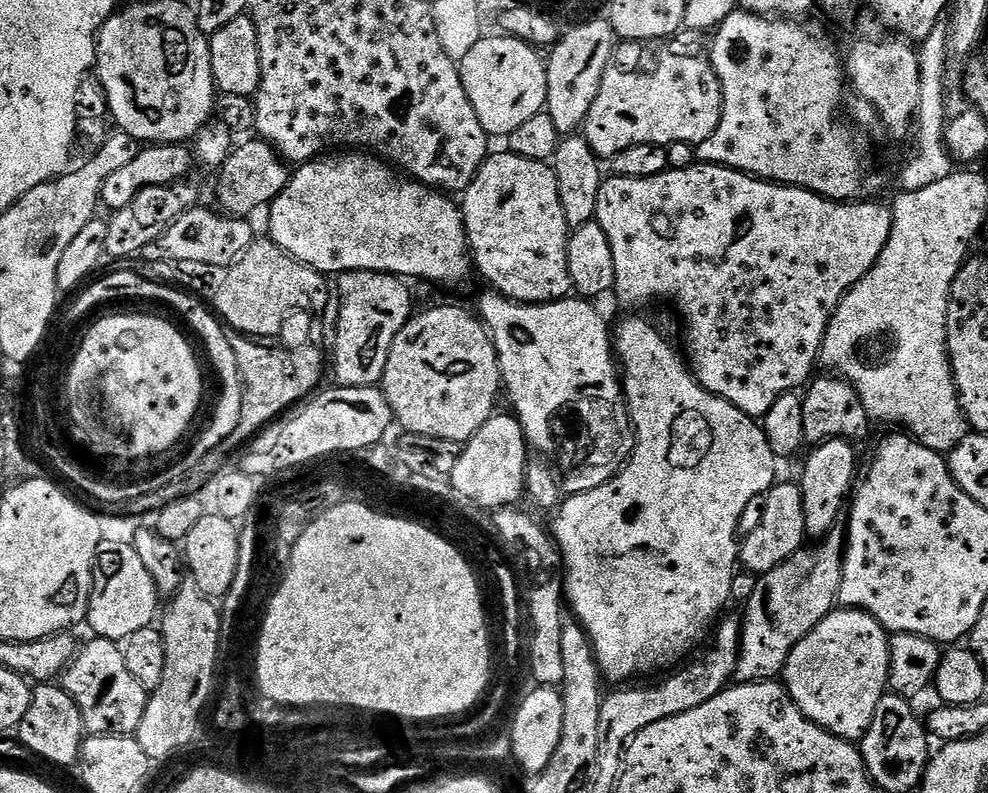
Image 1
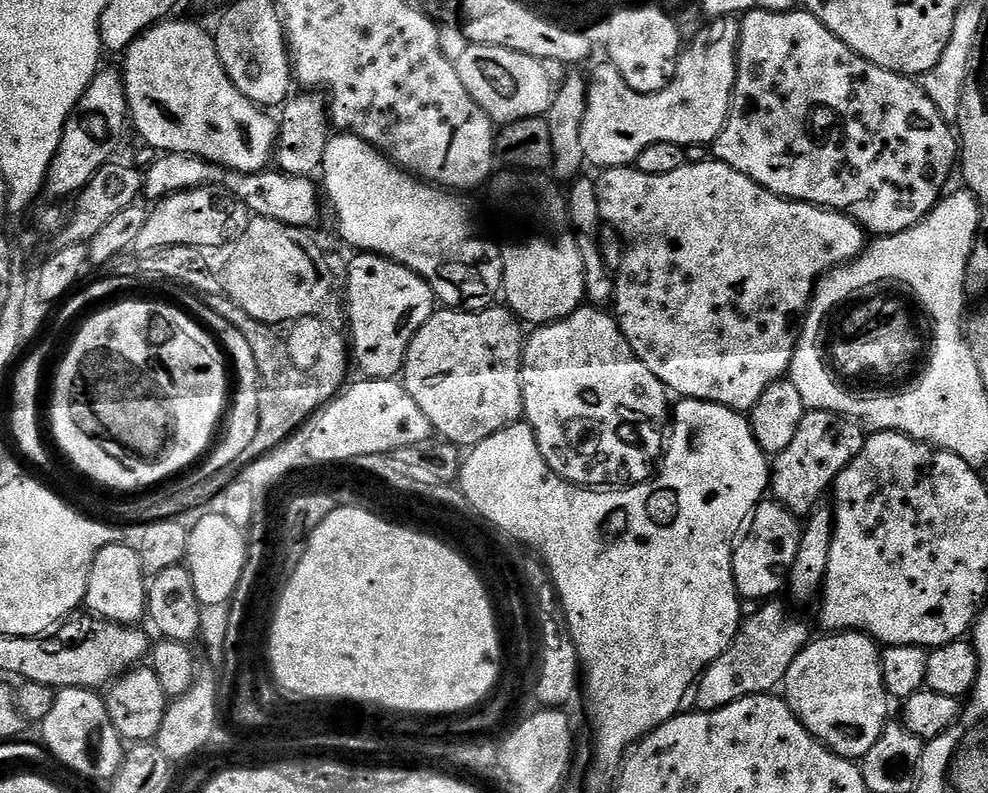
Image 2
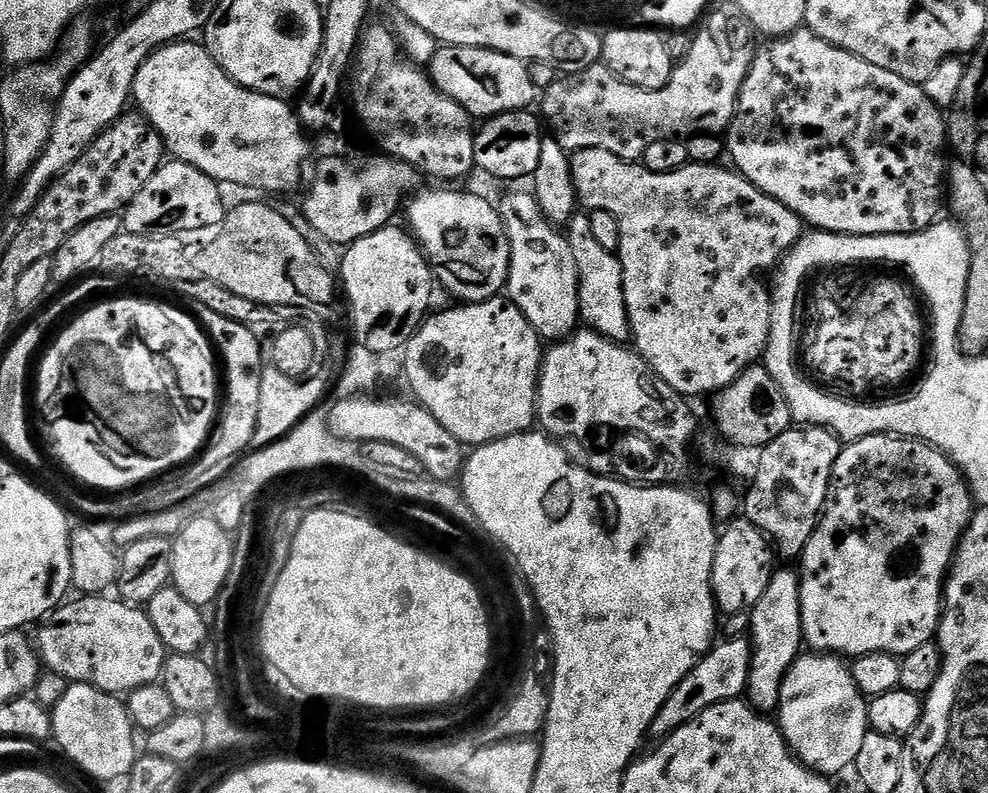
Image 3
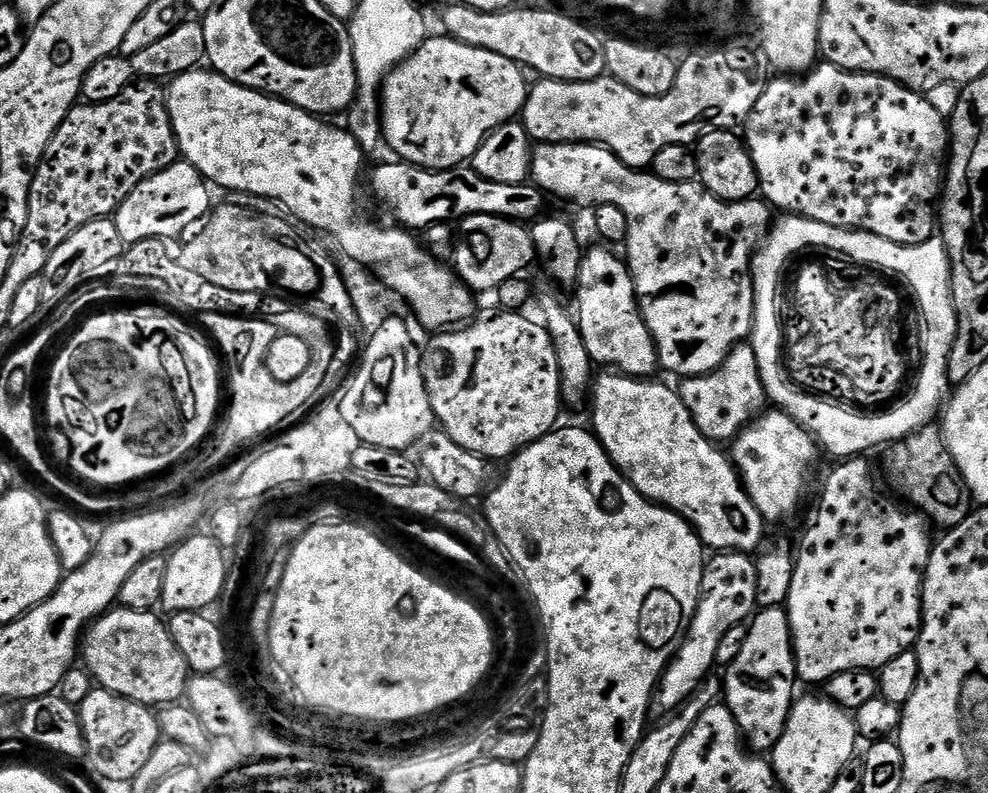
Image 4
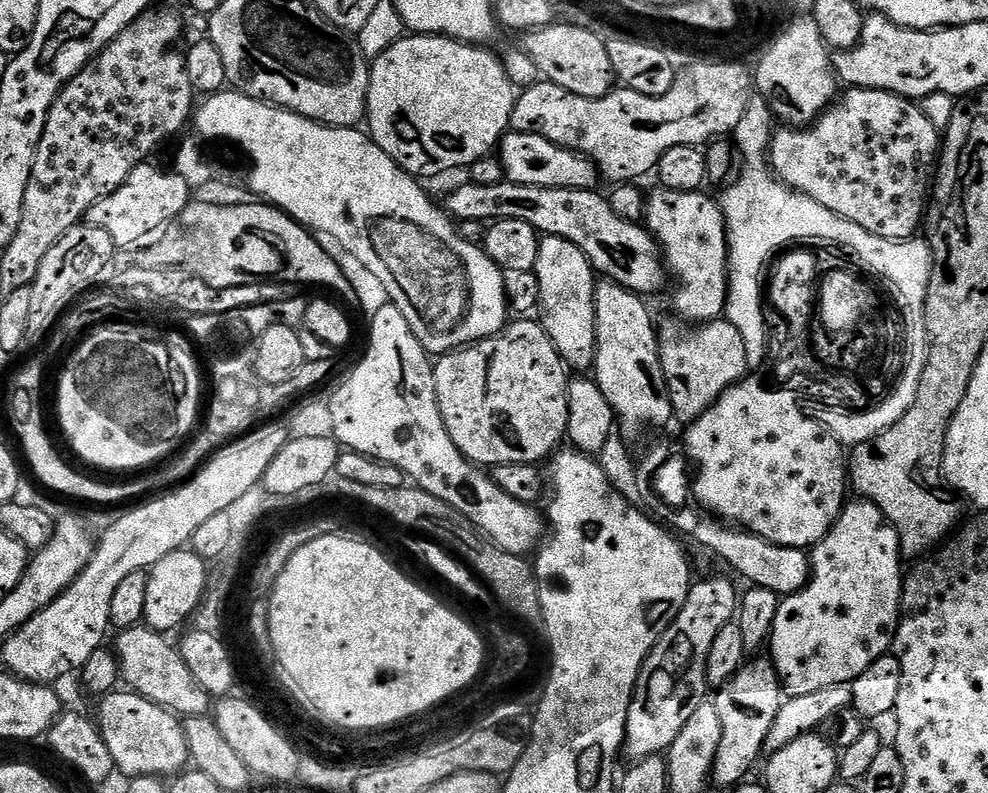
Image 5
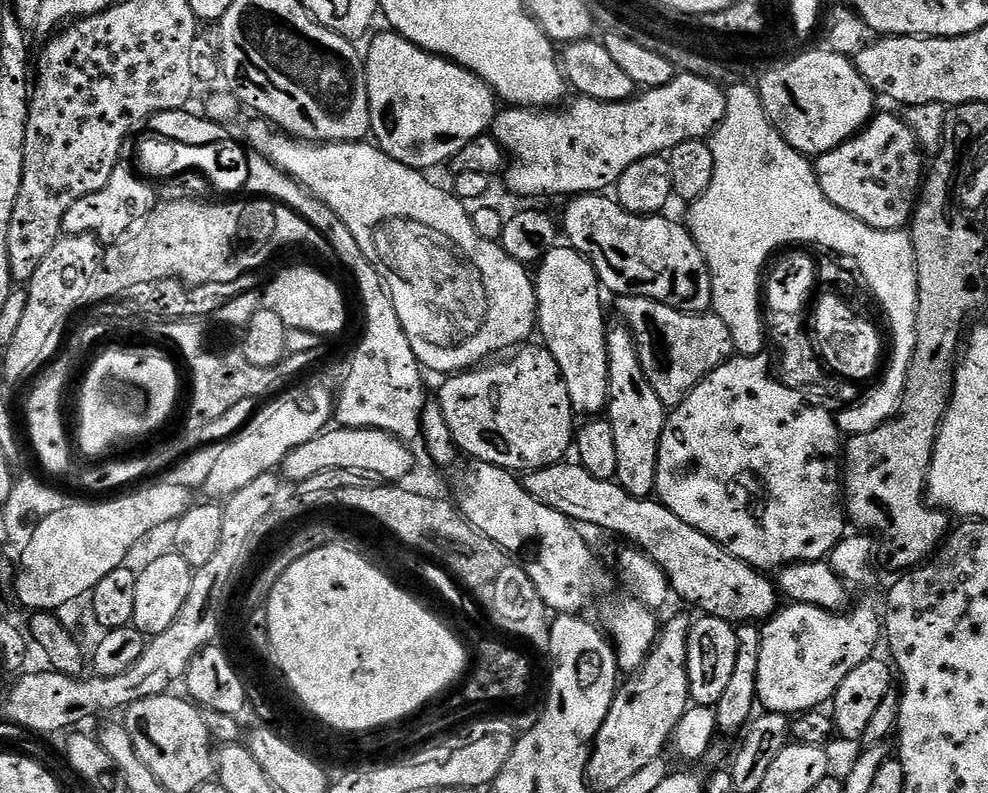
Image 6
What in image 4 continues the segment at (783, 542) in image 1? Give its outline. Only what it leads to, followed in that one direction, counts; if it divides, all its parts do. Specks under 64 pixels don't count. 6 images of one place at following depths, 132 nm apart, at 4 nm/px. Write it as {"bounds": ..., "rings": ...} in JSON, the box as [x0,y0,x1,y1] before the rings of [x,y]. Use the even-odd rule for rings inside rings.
{"bounds":[722,607,797,754],"rings":[[[783,607],[759,609],[751,617],[747,629],[746,642],[742,642],[738,658],[723,669],[722,700],[730,714],[734,714],[734,722],[738,722],[743,743],[753,753],[768,754],[778,738],[782,738],[782,730],[786,730],[788,715],[797,695],[792,631],[788,613]]]}

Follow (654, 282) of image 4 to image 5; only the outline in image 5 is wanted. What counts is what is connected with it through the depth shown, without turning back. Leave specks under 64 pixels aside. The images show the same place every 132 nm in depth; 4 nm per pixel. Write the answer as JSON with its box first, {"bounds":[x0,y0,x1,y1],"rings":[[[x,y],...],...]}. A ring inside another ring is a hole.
{"bounds":[498,131,728,325],"rings":[[[507,131],[498,145],[498,159],[504,168],[507,183],[543,188],[591,188],[597,187],[596,163],[582,152],[571,152],[533,132]],[[661,187],[659,191],[647,197],[642,220],[660,246],[667,275],[676,279],[676,289],[672,292],[672,308],[676,312],[673,313],[693,325],[719,320],[728,307],[728,235],[719,203],[713,197],[711,200],[704,190],[675,192]]]}

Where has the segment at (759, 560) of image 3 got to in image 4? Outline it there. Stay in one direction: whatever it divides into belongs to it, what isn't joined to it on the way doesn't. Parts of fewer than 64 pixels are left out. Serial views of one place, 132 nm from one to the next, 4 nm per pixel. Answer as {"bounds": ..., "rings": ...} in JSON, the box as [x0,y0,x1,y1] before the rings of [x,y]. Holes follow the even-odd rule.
{"bounds":[654,552,757,714],"rings":[[[722,552],[713,555],[705,563],[696,613],[688,623],[683,641],[677,647],[676,655],[668,661],[668,666],[664,669],[664,675],[660,677],[656,689],[654,704],[657,709],[660,707],[664,714],[675,712],[696,693],[700,683],[708,679],[716,664],[718,642],[722,642],[726,630],[744,624],[757,611],[757,590],[756,561],[749,553]]]}

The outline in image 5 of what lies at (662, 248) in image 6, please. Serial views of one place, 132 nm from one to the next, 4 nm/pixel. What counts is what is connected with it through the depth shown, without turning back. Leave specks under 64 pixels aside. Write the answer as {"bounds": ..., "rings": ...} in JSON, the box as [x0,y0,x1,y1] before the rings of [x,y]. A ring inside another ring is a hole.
{"bounds":[442,182,666,294],"rings":[[[471,182],[460,184],[445,200],[442,207],[457,221],[517,220],[526,222],[544,236],[566,238],[574,242],[601,277],[629,288],[631,292],[645,294],[656,292],[666,281],[666,265],[659,244],[647,227],[631,220],[623,220],[614,214],[607,195],[599,196],[591,188],[543,188],[502,183],[494,186],[478,186]]]}

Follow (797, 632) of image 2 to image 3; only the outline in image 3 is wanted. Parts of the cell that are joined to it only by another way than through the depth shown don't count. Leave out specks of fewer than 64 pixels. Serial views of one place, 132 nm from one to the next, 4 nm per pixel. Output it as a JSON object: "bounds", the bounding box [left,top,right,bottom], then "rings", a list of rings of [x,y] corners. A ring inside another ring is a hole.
{"bounds":[651,638,752,737],"rings":[[[736,638],[731,642],[732,648],[723,642],[717,643],[703,660],[696,663],[694,670],[690,670],[690,674],[686,674],[686,678],[678,682],[670,698],[666,698],[666,706],[662,706],[662,710],[658,710],[658,718],[654,718],[651,730],[653,737],[669,736],[682,725],[699,718],[710,706],[739,700],[747,693],[752,665],[752,646],[744,638]]]}

